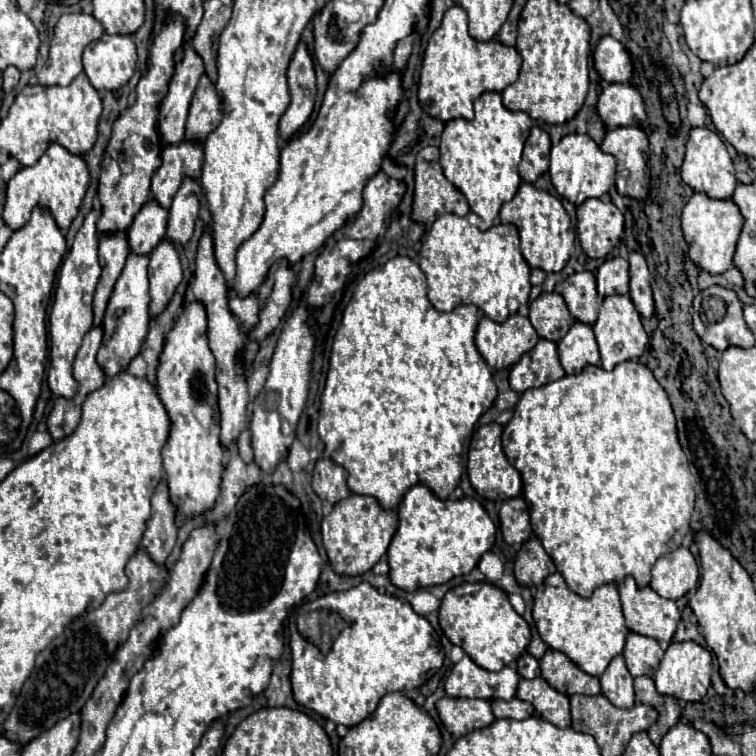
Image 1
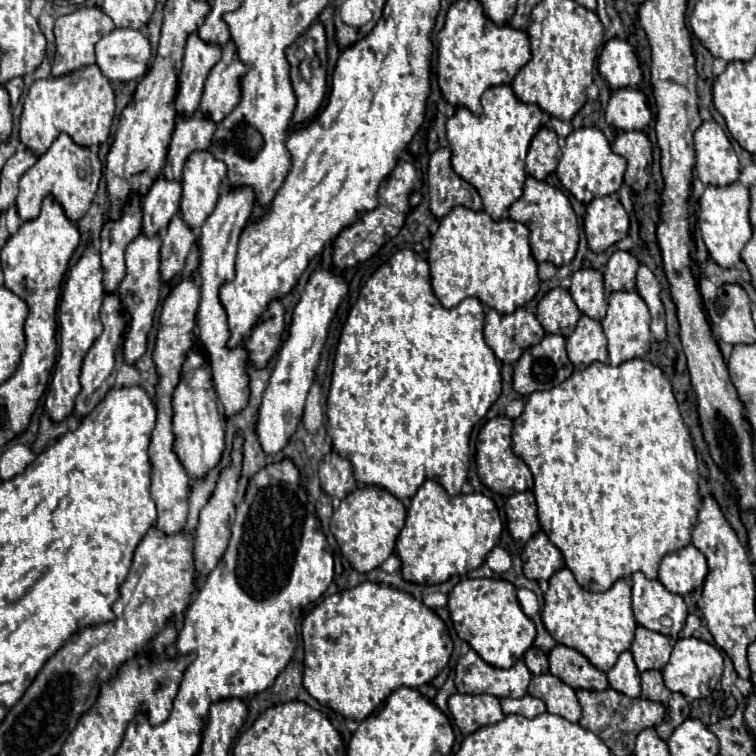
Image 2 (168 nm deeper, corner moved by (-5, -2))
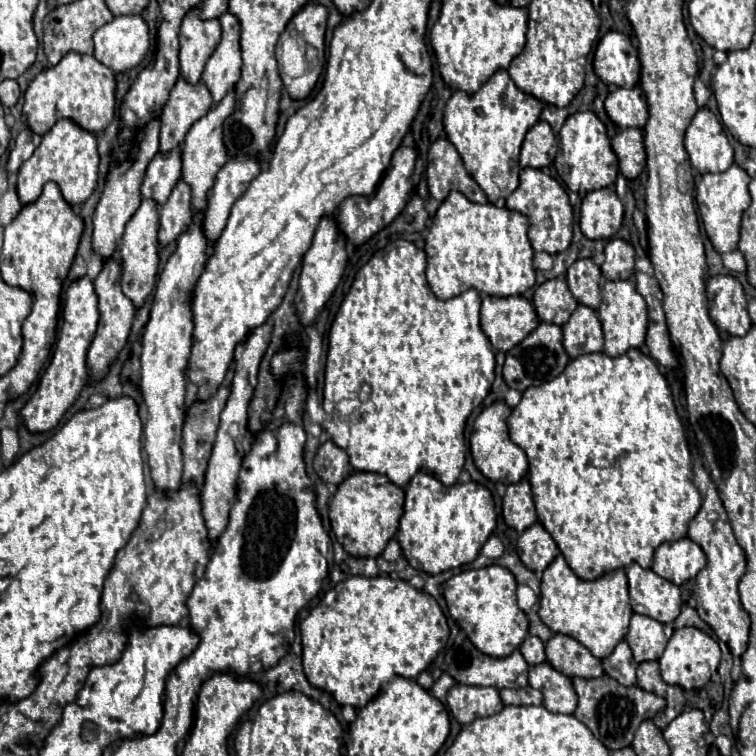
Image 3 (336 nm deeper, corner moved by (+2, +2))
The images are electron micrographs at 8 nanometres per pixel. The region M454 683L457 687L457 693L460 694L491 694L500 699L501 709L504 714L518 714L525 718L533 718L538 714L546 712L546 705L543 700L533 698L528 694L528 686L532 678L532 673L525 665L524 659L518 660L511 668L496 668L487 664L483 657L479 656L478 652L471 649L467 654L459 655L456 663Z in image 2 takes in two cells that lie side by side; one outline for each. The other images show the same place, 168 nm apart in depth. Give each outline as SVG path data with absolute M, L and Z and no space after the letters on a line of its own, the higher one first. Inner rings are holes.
M471 649L467 654L459 655L456 663L454 683L457 687L457 693L460 694L491 694L497 698L523 698L528 693L528 686L532 678L532 673L525 665L524 659L518 660L511 668L496 668L487 664L478 652Z
M528 693L523 698L501 698L500 703L501 709L506 715L518 714L525 716L525 718L533 718L546 712L546 705L543 703L543 700L533 698Z

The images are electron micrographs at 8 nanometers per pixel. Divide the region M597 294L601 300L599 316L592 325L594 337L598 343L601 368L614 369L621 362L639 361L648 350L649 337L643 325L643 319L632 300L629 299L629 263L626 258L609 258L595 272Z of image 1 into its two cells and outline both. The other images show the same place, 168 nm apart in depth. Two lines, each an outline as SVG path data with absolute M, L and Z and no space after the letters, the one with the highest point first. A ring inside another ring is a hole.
M609 258L595 272L600 300L607 296L629 295L629 263L626 258Z
M629 295L607 296L601 300L599 316L592 325L594 337L598 343L601 368L606 371L614 369L621 362L639 361L648 350L649 337L643 325L643 319L635 308Z

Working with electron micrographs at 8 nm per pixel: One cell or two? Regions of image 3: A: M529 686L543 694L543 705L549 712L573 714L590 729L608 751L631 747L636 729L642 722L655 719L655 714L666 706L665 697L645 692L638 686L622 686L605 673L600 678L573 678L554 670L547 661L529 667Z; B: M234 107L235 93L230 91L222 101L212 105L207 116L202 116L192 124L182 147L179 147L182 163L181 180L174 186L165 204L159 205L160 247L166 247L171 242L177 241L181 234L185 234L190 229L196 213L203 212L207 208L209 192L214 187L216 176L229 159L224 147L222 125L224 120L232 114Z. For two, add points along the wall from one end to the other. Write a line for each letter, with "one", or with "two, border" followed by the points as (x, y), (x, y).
A: two, border (572, 679), (572, 687), (577, 698), (573, 713)
B: two, border (181, 180), (188, 187), (191, 211), (195, 214)

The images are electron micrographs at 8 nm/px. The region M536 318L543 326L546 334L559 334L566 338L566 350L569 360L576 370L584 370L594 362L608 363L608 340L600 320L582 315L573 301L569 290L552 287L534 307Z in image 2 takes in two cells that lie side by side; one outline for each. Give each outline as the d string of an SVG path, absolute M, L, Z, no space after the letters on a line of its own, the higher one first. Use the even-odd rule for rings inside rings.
M552 287L534 311L546 334L559 334L566 339L575 331L582 315L569 290L561 287Z
M581 315L575 331L566 339L566 350L576 370L594 362L608 363L608 340L601 321Z

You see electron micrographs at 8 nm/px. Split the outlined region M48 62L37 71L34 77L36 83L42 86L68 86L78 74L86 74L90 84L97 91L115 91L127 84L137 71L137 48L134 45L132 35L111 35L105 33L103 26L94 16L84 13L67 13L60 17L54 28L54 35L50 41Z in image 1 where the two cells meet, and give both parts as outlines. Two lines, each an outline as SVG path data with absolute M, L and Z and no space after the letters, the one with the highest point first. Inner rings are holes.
M67 13L60 17L54 28L54 35L50 41L48 62L37 71L34 77L36 83L42 86L68 86L72 80L83 73L82 55L86 46L101 38L105 33L103 26L94 16L84 13Z
M104 33L83 51L83 73L97 91L115 91L133 77L136 60L132 35Z

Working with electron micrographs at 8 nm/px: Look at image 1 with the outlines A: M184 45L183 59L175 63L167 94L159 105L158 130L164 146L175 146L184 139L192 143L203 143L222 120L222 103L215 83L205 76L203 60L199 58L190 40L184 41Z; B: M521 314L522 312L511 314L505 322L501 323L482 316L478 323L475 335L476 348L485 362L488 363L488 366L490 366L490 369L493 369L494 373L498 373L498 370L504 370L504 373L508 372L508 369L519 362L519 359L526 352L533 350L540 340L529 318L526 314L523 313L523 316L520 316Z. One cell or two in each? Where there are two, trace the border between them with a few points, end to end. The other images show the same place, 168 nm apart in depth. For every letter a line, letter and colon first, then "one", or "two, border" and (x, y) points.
A: two, border (204, 75), (197, 81), (190, 98), (184, 124), (183, 136), (185, 138)
B: one

